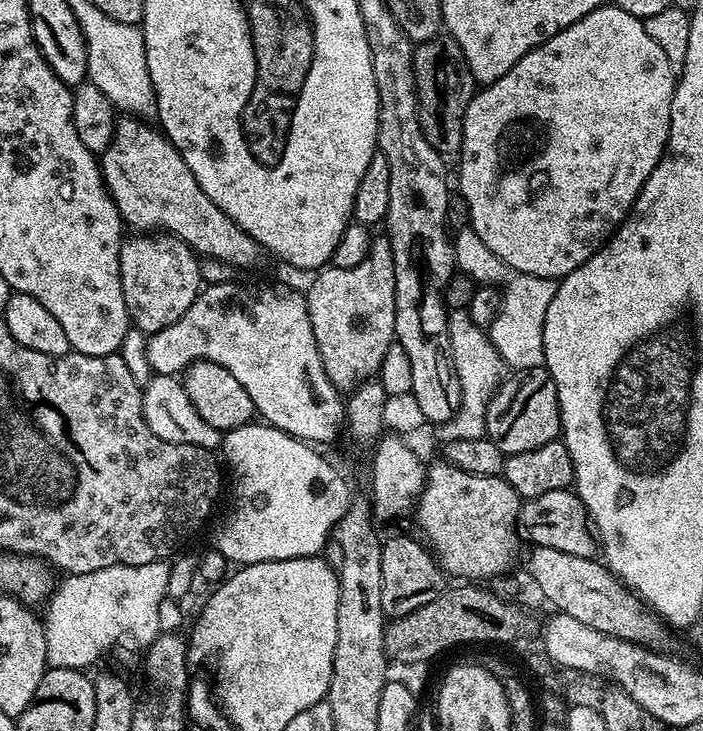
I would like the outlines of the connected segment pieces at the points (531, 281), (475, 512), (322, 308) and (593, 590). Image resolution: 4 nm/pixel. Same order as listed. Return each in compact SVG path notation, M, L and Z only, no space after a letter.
M519 274L513 275L511 278L513 280L505 288L502 288L500 309L492 320L490 329L492 344L509 369L543 368L544 343L542 342L542 334L546 322L546 310L556 293L557 281Z
M441 462L427 469L414 517L424 531L427 547L449 577L461 576L464 582L488 582L484 580L512 572L521 503L521 496L504 481L503 475L480 477Z
M377 235L370 254L358 266L350 266L350 270L328 266L313 276L316 277L306 288L306 295L322 366L326 366L326 374L335 388L354 389L379 373L382 358L386 358L386 350L396 338L392 243L387 235Z
M550 546L533 547L531 551L528 556L528 572L532 575L537 590L553 604L556 612L570 618L578 618L578 622L585 626L594 626L594 630L602 630L602 634L610 634L619 640L629 640L631 644L643 644L653 650L661 647L665 625L651 611L646 610L645 605L612 575L599 559L587 560L574 554L562 554L562 550L554 550Z

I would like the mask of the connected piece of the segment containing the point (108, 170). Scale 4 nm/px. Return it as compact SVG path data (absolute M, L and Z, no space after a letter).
M131 114L121 115L110 146L99 157L104 185L118 206L121 221L140 234L177 236L197 257L218 260L221 265L228 267L229 264L232 268L254 267L262 257L259 242L206 198L180 151L163 131L152 129L148 124L151 123Z

